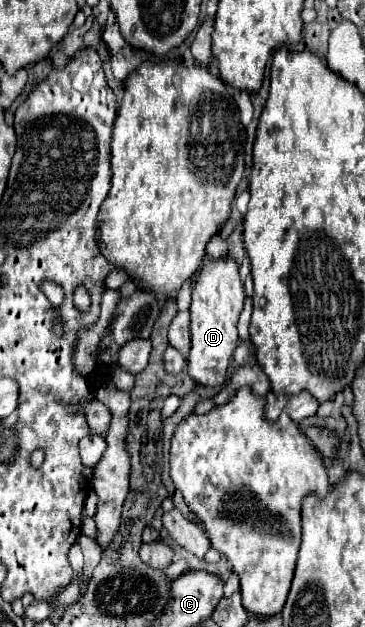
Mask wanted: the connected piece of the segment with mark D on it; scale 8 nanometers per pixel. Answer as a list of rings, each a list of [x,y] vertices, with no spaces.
[[[205,257],[199,269],[199,275],[193,281],[191,293],[191,351],[187,357],[187,371],[195,383],[217,387],[227,381],[229,359],[239,343],[237,335],[237,319],[243,311],[245,289],[239,277],[239,265],[233,257],[211,259]]]

